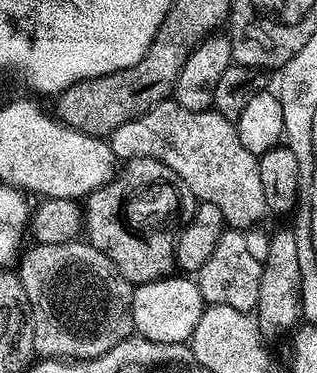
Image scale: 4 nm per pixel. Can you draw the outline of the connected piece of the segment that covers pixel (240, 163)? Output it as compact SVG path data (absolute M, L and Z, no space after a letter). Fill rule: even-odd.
M167 98L147 113L119 125L119 129L115 129L113 134L108 136L107 142L118 160L155 157L155 161L163 161L163 165L167 165L167 169L174 171L177 177L183 180L185 187L191 189L194 199L219 208L219 213L223 213L225 222L230 228L248 232L249 227L255 226L261 218L266 218L263 181L259 181L258 156L243 149L243 141L239 141L236 122L223 117L218 111L183 109L183 105L179 105L172 98Z

